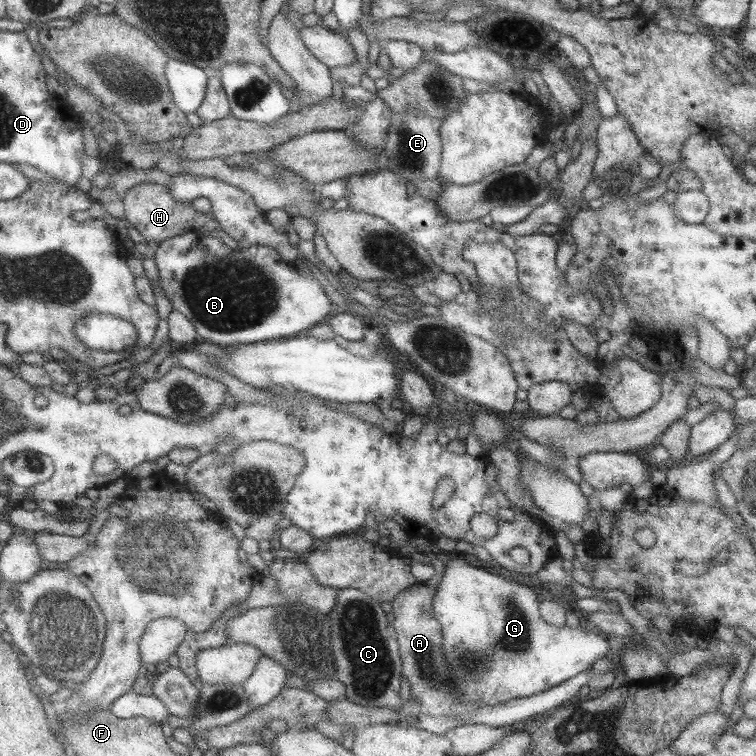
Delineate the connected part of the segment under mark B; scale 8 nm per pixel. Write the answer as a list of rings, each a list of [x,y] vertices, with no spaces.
[[[191,230],[162,240],[153,249],[152,259],[159,273],[159,286],[171,303],[172,310],[185,315],[203,340],[219,346],[295,336],[335,309],[314,276],[310,278],[306,274],[299,274],[292,264],[286,263],[269,246],[239,247],[235,244],[234,248],[229,248],[217,237]]]

